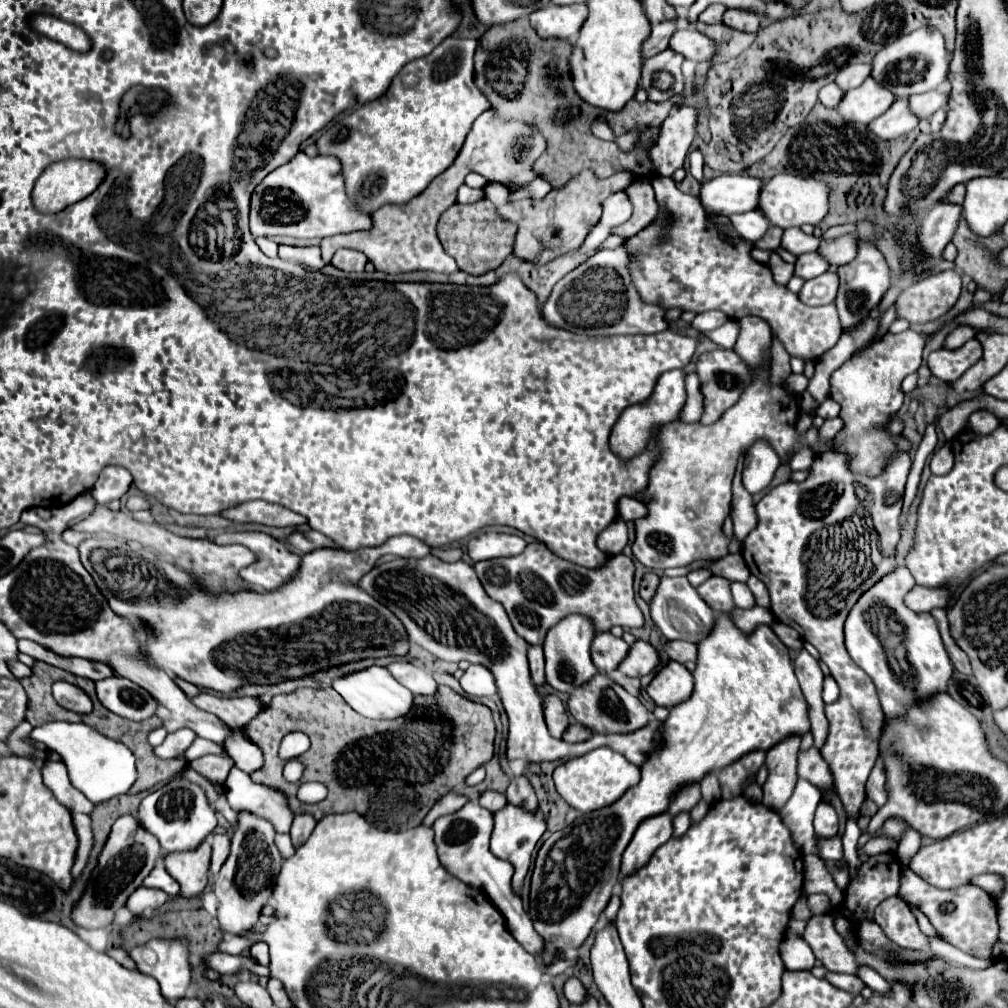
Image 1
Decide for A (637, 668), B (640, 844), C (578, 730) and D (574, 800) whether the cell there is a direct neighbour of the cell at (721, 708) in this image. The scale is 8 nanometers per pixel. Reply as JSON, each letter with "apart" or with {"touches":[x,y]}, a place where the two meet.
{"A":"apart","B":{"touches":[632,837]},"C":"apart","D":{"touches":[616,799]}}

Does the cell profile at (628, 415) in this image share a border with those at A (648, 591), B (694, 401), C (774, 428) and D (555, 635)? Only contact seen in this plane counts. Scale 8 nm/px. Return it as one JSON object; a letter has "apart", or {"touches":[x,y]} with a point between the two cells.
{"A":"apart","B":{"touches":[686,396]},"C":{"touches":[670,423]},"D":"apart"}

